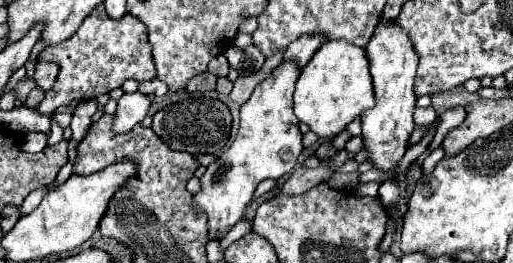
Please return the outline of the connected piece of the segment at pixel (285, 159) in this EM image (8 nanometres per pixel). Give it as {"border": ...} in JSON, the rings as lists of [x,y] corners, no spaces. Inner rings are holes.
{"border":[[[281,62],[265,80],[261,80],[251,98],[241,106],[239,134],[233,146],[219,156],[215,164],[207,168],[201,178],[201,192],[193,196],[195,206],[209,216],[209,238],[217,232],[237,224],[250,205],[258,184],[265,178],[281,178],[289,174],[301,152],[299,120],[293,114],[293,90],[299,78],[299,66],[295,62]]]}

